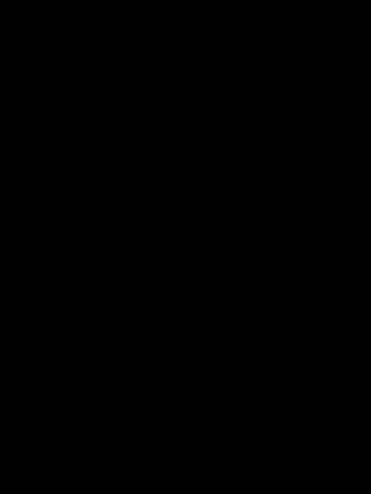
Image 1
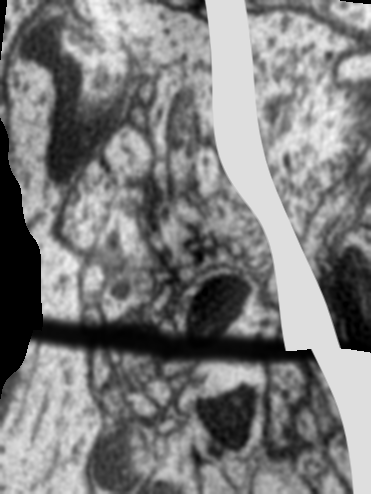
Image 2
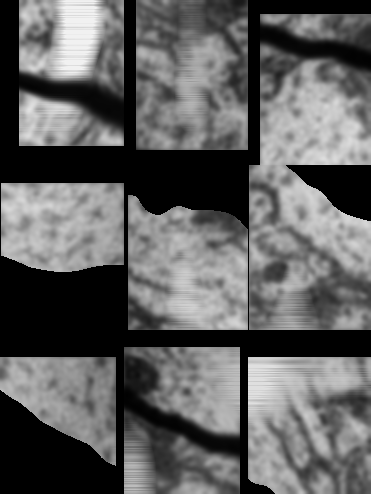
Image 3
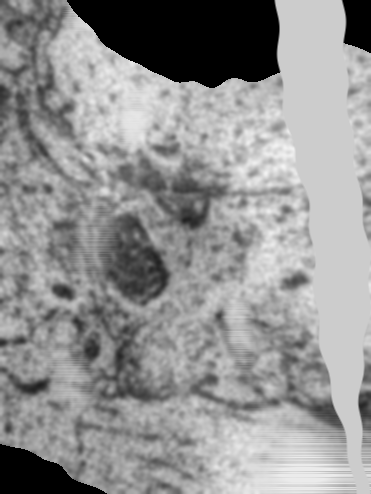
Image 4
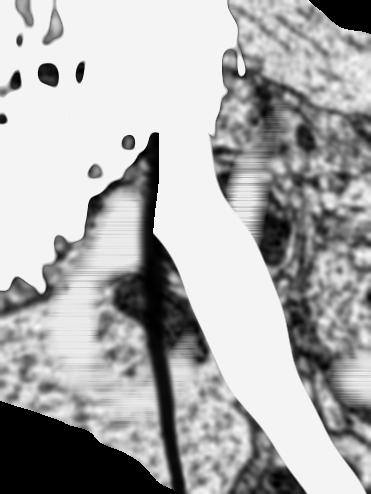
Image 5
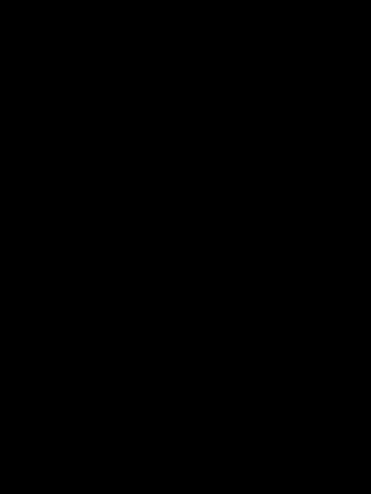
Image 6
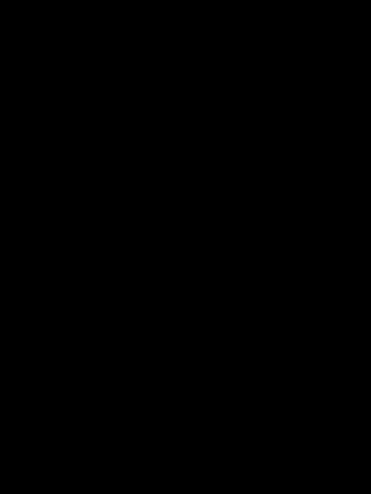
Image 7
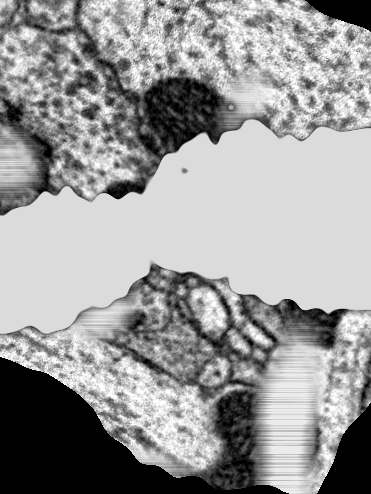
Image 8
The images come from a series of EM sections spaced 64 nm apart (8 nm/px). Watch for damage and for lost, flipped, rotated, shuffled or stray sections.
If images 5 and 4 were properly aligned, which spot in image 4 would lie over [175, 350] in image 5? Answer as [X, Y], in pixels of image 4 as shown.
[142, 145]

